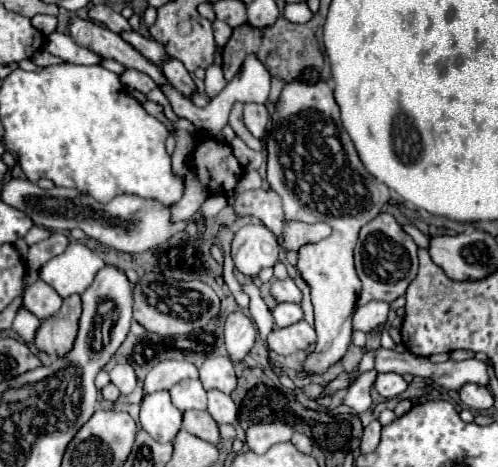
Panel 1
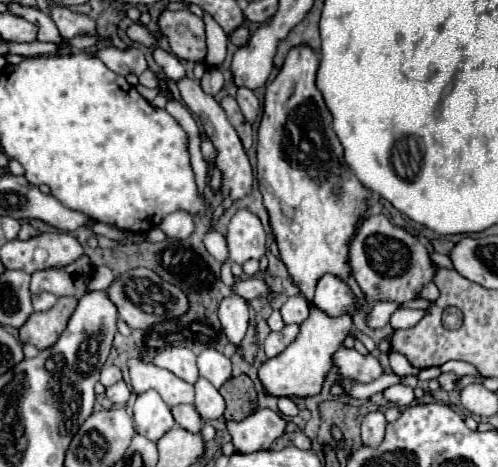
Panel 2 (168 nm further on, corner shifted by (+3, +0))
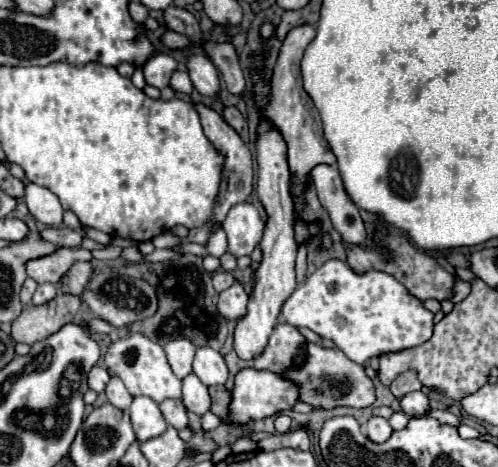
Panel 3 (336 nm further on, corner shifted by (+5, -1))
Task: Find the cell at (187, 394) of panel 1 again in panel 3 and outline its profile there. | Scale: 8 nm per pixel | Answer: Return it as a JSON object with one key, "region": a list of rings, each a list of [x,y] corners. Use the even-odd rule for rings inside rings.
{"region":[[[134,333],[128,335],[124,339],[118,339],[110,345],[106,357],[104,357],[110,375],[116,375],[124,381],[126,389],[130,391],[130,395],[146,395],[152,397],[156,403],[162,403],[164,399],[180,399],[180,389],[182,389],[182,381],[172,373],[164,349],[150,341],[148,337]]]}

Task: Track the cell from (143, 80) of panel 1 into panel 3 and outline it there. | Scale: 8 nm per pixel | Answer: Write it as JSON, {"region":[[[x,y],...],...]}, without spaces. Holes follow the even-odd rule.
{"region":[[[164,53],[150,57],[150,59],[146,61],[146,65],[142,67],[146,85],[158,87],[158,89],[168,87],[168,81],[170,81],[170,77],[172,77],[172,73],[174,73],[176,69],[180,69],[180,65],[176,63],[176,59],[170,57],[170,55],[164,55]]]}

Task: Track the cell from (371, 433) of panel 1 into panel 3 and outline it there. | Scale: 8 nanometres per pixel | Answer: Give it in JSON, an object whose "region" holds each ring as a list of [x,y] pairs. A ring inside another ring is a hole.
{"region":[[[370,417],[368,425],[366,425],[366,435],[370,441],[374,443],[384,443],[392,433],[390,423],[384,417]]]}

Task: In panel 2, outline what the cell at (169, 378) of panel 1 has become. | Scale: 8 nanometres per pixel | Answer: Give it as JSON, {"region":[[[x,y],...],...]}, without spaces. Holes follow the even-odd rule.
{"region":[[[166,348],[156,358],[154,364],[168,368],[178,378],[194,384],[198,380],[198,368],[196,368],[196,354],[188,348]]]}

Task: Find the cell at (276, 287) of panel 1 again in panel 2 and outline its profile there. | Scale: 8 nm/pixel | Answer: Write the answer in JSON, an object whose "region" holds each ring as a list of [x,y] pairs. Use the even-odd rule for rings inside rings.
{"region":[[[238,278],[238,280],[234,282],[232,290],[234,290],[238,296],[246,298],[248,302],[254,300],[256,296],[264,296],[264,294],[270,292],[270,288],[266,286],[266,282],[260,280],[260,278]]]}

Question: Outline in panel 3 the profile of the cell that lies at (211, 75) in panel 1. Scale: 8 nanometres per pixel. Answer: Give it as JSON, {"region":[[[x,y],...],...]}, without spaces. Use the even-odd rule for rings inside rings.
{"region":[[[194,55],[188,61],[188,75],[194,83],[194,87],[202,93],[202,95],[214,95],[220,89],[220,81],[218,81],[218,71],[212,65],[210,59],[202,57],[202,55]]]}

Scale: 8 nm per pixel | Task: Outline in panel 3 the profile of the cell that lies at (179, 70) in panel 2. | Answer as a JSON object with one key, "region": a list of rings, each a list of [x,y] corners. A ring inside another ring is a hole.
{"region":[[[176,71],[176,73],[172,73],[170,87],[172,87],[174,91],[178,91],[178,93],[186,93],[186,95],[190,95],[192,89],[194,89],[194,85],[192,85],[192,81],[190,81],[190,77],[188,77],[186,71]]]}

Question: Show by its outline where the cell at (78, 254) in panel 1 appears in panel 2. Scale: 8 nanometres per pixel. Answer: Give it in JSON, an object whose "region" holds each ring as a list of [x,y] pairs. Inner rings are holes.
{"region":[[[88,256],[70,264],[70,268],[56,268],[54,272],[34,272],[30,282],[30,292],[52,292],[56,296],[84,296],[92,264]]]}

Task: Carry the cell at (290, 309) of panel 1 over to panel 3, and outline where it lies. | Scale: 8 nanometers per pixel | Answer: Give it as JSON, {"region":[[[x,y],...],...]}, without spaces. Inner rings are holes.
{"region":[[[338,259],[326,261],[306,279],[306,283],[294,289],[282,307],[282,317],[294,327],[308,327],[322,337],[332,339],[346,357],[360,365],[380,353],[402,351],[428,341],[434,327],[434,315],[392,275],[380,271],[358,275],[348,263]]]}

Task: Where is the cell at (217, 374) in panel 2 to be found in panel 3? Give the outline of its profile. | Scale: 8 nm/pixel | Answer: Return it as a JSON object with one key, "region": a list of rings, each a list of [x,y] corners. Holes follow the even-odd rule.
{"region":[[[200,347],[194,355],[194,373],[204,385],[224,385],[228,379],[228,367],[224,357],[212,347]]]}

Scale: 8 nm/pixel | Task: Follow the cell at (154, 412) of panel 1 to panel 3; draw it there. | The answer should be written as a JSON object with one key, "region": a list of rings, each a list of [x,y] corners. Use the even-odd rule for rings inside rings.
{"region":[[[134,397],[130,405],[130,419],[138,441],[148,441],[152,437],[158,437],[166,431],[164,415],[160,413],[160,407],[150,397]]]}

